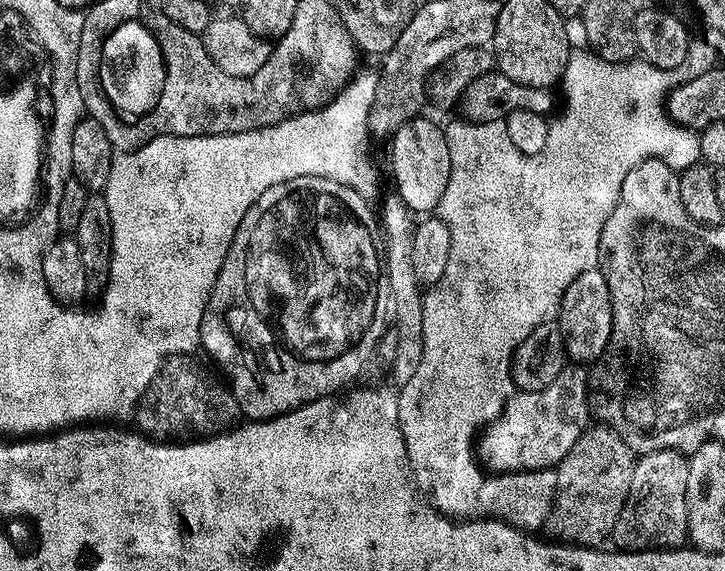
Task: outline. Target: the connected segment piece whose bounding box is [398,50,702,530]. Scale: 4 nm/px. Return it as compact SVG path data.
M573 50L570 54L570 58L568 59L568 69L564 71L564 78L563 78L563 85L570 86L570 104L574 108L574 114L569 120L560 120L551 125L549 130L549 140L545 142L543 153L539 156L524 156L524 162L526 162L526 170L530 170L530 174L532 172L544 172L546 174L546 178L542 176L542 178L538 178L538 202L524 202L524 204L500 204L500 194L502 194L502 198L506 196L508 198L508 190L496 190L496 168L494 168L494 164L490 164L490 160L488 160L488 156L486 156L486 160L480 160L478 158L478 174L468 174L468 190L456 190L456 232L452 235L452 245L450 246L450 258L446 262L446 272L450 272L452 270L452 264L456 262L456 270L452 270L452 274L456 274L454 276L454 282L450 282L450 284L443 284L441 280L439 280L436 284L431 285L423 293L424 297L424 305L422 306L422 334L424 335L424 353L422 354L422 362L418 365L415 369L416 372L413 374L412 377L409 378L408 381L404 384L404 389L399 389L398 395L400 401L398 402L398 418L400 419L400 429L402 430L402 434L404 435L404 441L406 442L406 454L410 458L410 466L412 467L412 476L416 479L416 487L419 489L421 493L426 497L429 504L432 505L433 508L436 509L438 512L443 512L445 516L451 516L453 518L491 518L493 520L506 520L508 523L515 526L515 528L519 528L521 530L540 530L536 528L540 528L549 523L552 519L552 510L553 504L556 501L556 491L557 491L557 483L556 483L556 473L551 468L537 468L535 470L523 470L520 472L501 472L499 474L489 474L485 469L482 467L481 461L478 459L478 452L477 449L474 447L472 449L472 443L474 445L477 443L478 435L476 436L476 431L483 429L485 426L492 424L493 421L497 421L504 413L504 409L507 407L509 400L512 399L514 395L514 385L512 383L512 359L514 358L514 354L518 350L518 346L522 346L522 342L526 342L526 334L530 334L530 330L534 330L539 326L539 324L546 324L557 319L559 310L560 310L560 303L562 302L562 294L566 294L566 286L570 286L570 282L574 282L574 278L578 278L578 274L586 274L586 270L590 270L591 268L597 267L600 263L600 239L602 238L602 226L606 226L606 218L610 218L610 214L614 214L614 206L618 202L618 194L622 194L622 182L626 182L626 174L630 174L630 170L634 170L634 166L638 166L642 162L646 162L647 160L661 160L662 162L666 162L670 167L675 168L677 170L683 170L685 168L692 168L695 164L701 163L702 157L700 154L700 138L699 135L695 133L686 131L685 129L680 128L679 125L675 125L669 120L667 113L666 113L666 101L668 99L669 92L672 91L673 88L676 87L677 84L681 83L682 76L679 71L674 72L667 72L666 70L662 70L661 68L656 67L655 64L651 62L643 62L644 64L640 64L641 62L629 62L627 64L611 64L610 62L606 62L603 60L601 56L597 56L593 54L591 51L583 50L584 52L580 52L580 50Z

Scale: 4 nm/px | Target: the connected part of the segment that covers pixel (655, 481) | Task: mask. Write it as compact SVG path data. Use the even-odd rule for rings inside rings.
M671 448L670 450L645 452L635 463L636 469L631 479L630 492L613 526L611 543L616 543L613 545L625 552L651 552L665 548L685 547L688 540L688 503L686 502L686 481L690 478L688 456Z

